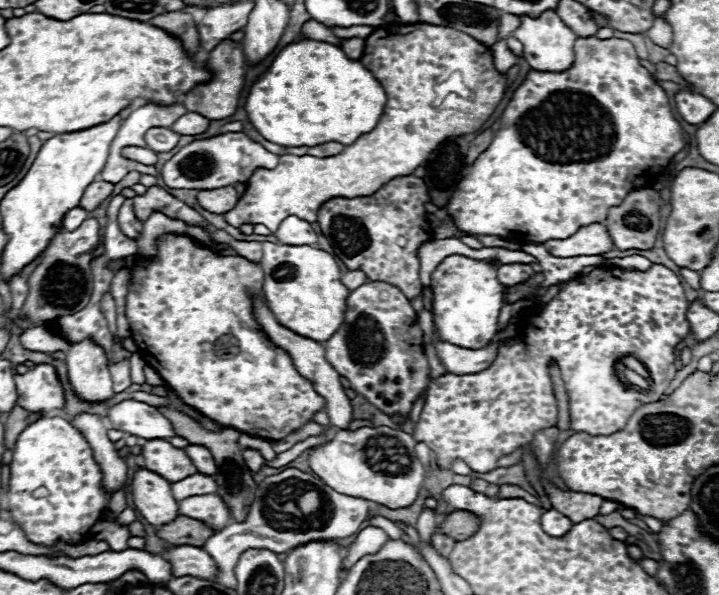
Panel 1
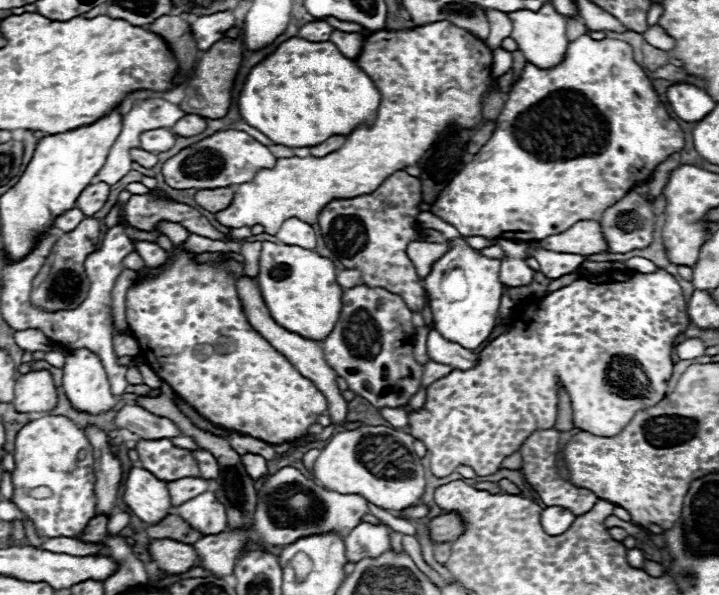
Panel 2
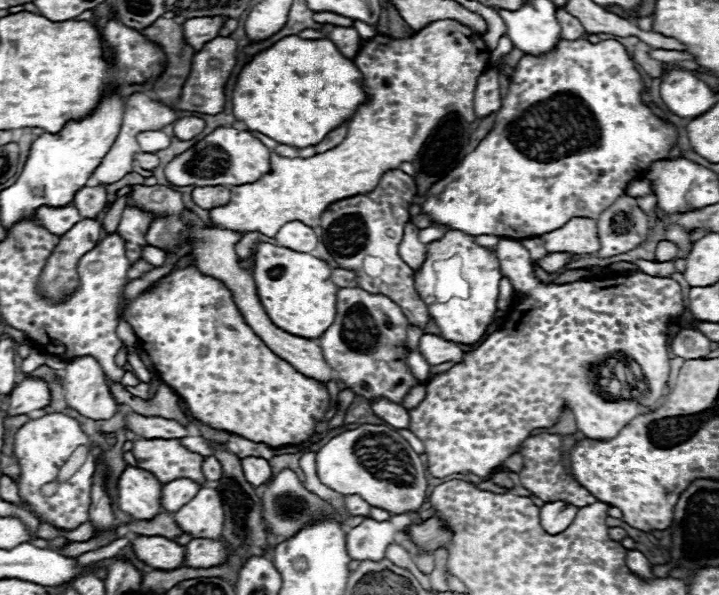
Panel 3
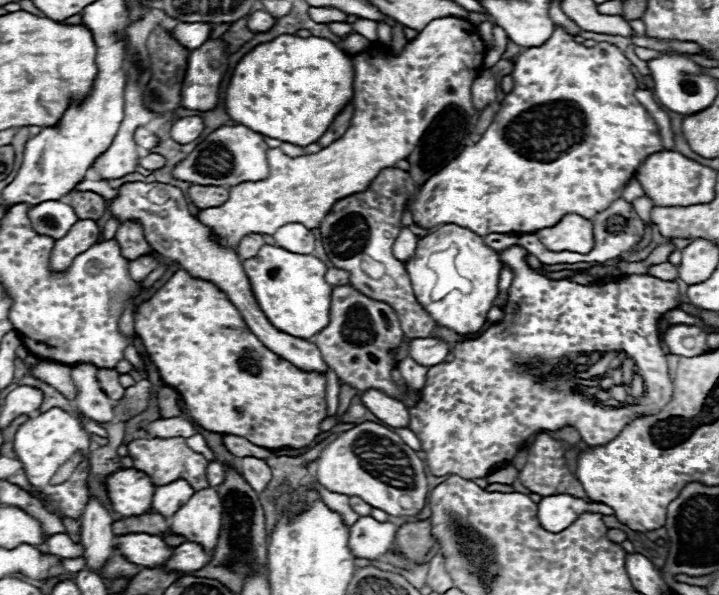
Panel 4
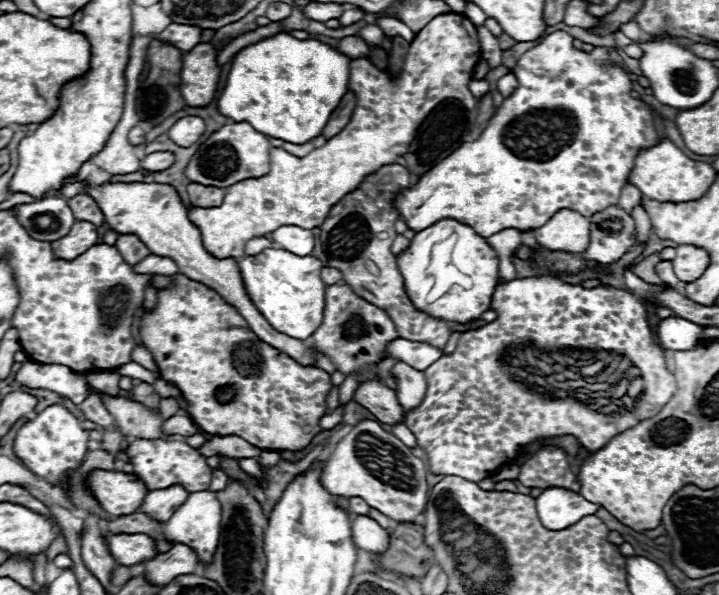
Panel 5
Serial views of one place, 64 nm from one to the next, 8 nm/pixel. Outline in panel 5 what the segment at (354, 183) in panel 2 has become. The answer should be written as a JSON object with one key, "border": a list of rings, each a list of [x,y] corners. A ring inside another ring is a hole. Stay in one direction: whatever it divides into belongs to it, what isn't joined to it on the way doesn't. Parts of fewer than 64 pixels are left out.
{"border":[[[454,12],[436,16],[416,34],[396,82],[368,60],[352,60],[348,86],[356,92],[356,108],[350,124],[338,136],[304,158],[292,156],[282,148],[272,148],[272,168],[266,176],[248,178],[230,186],[220,206],[188,208],[188,220],[198,226],[206,252],[214,258],[244,258],[248,240],[268,236],[282,224],[298,224],[300,228],[320,226],[330,208],[352,192],[366,174],[376,172],[384,164],[392,164],[396,156],[408,152],[418,126],[434,106],[446,98],[468,102],[468,110],[478,106],[478,100],[468,90],[478,60],[480,44],[476,26],[466,16]]]}

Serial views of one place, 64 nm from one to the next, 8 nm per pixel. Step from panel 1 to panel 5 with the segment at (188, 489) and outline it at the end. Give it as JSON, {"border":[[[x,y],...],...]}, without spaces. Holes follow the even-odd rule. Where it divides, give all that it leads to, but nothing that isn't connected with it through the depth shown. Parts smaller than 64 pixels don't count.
{"border":[[[182,486],[150,490],[142,500],[140,512],[146,512],[146,516],[164,524],[186,502],[186,498],[188,498],[188,492]]]}

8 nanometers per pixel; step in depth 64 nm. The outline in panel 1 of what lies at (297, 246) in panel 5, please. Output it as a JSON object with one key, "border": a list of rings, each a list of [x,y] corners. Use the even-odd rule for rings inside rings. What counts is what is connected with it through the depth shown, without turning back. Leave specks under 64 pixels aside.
{"border":[[[288,216],[286,220],[282,220],[282,224],[274,232],[274,236],[282,244],[316,244],[318,242],[318,236],[316,236],[312,224],[306,220],[300,220],[296,216]]]}

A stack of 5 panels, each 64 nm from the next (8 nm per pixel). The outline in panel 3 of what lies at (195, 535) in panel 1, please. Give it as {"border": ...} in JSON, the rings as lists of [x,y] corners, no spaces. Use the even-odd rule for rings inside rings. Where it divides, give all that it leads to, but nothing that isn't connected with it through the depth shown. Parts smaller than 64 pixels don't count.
{"border":[[[158,514],[152,520],[132,520],[128,524],[118,524],[116,526],[116,534],[126,534],[126,532],[136,532],[136,534],[146,534],[146,536],[166,536],[168,540],[174,540],[178,544],[188,544],[192,540],[190,534],[182,532],[172,514]]]}

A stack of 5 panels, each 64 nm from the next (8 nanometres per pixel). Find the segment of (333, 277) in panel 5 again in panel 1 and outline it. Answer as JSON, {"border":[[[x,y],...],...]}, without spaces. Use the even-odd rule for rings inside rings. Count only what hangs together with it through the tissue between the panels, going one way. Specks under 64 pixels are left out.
{"border":[[[350,270],[350,272],[342,274],[342,284],[346,284],[346,288],[350,288],[350,290],[362,286],[364,282],[368,282],[368,278],[362,270]]]}

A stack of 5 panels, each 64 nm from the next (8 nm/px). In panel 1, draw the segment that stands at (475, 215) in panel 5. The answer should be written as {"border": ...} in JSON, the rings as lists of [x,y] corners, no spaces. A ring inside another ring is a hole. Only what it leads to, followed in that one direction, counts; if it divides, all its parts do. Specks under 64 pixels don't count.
{"border":[[[594,36],[590,38],[576,38],[574,42],[574,62],[568,70],[564,72],[540,72],[540,70],[530,70],[526,74],[526,80],[516,88],[512,94],[508,106],[504,108],[500,116],[500,130],[492,138],[490,146],[474,160],[470,166],[468,174],[456,184],[448,204],[444,206],[446,214],[452,218],[456,228],[466,234],[478,234],[478,236],[500,236],[504,240],[512,240],[516,244],[526,244],[526,242],[536,242],[542,244],[552,238],[568,238],[572,236],[582,224],[592,224],[592,222],[604,222],[608,208],[618,206],[628,192],[636,188],[648,188],[656,182],[662,166],[666,166],[674,154],[684,150],[684,136],[682,136],[682,126],[672,114],[672,108],[668,104],[666,92],[656,84],[654,76],[640,66],[640,60],[636,56],[634,46],[628,40],[620,38],[608,38],[608,40],[598,40]]]}

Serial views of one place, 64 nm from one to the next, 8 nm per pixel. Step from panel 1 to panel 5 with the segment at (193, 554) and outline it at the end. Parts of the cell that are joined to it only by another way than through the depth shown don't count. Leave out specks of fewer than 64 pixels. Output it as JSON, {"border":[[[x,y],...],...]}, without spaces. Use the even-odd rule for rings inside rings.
{"border":[[[108,534],[106,544],[114,560],[124,566],[134,566],[158,554],[154,550],[154,540],[146,534]]]}

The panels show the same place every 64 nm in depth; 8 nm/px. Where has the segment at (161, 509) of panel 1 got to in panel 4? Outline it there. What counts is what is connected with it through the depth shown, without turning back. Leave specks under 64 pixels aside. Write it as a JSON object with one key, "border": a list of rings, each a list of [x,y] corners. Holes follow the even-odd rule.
{"border":[[[134,468],[118,470],[106,478],[106,490],[110,496],[112,510],[120,516],[140,516],[150,512],[154,486],[144,472]]]}

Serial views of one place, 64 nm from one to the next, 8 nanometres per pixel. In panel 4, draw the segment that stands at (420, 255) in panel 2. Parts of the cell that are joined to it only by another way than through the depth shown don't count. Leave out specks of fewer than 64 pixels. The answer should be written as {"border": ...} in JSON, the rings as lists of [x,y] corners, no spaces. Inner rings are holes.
{"border":[[[402,228],[402,232],[398,234],[398,238],[394,242],[394,248],[392,248],[394,256],[404,262],[414,256],[414,248],[416,248],[416,236],[408,228]]]}

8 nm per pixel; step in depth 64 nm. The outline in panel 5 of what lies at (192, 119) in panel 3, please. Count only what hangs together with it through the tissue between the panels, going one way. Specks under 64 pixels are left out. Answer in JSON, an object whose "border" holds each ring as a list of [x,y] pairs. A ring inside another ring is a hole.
{"border":[[[184,116],[180,120],[176,120],[170,130],[168,130],[168,136],[174,144],[182,146],[182,148],[188,148],[192,146],[202,134],[204,134],[206,126],[204,126],[204,120],[198,118],[198,116]]]}

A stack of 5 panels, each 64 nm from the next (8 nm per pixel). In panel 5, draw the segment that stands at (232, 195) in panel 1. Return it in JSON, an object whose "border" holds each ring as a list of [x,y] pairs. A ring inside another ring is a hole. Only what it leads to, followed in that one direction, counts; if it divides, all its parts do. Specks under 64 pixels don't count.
{"border":[[[188,184],[188,196],[190,196],[190,204],[192,206],[200,206],[200,208],[210,208],[210,206],[220,206],[224,200],[226,190],[224,188],[216,188],[216,186],[202,186],[202,184]]]}

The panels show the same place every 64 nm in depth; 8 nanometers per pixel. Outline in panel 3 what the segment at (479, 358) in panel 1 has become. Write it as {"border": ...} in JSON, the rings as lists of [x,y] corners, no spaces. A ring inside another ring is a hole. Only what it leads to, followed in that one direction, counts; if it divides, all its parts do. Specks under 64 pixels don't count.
{"border":[[[424,334],[418,342],[418,352],[422,352],[424,360],[430,366],[442,364],[442,362],[460,362],[462,360],[462,348],[454,342],[444,340],[442,336],[434,336],[434,334]]]}

